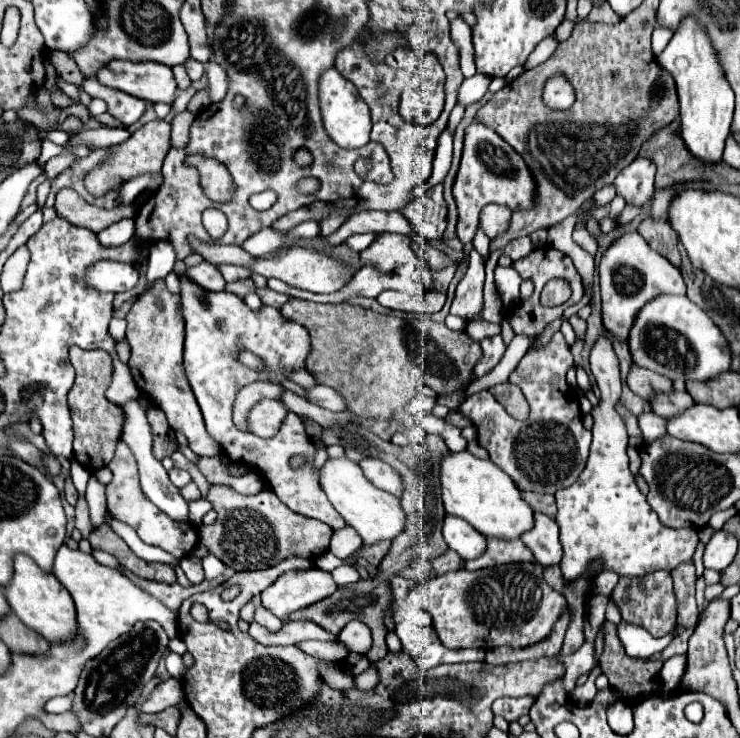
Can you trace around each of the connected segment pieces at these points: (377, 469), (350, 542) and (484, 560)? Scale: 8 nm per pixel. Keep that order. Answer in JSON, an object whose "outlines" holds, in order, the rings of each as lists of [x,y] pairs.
{"outlines":[[[[366,457],[360,461],[360,467],[364,471],[364,475],[378,487],[384,489],[396,497],[402,495],[402,477],[398,477],[398,473],[394,473],[394,469],[390,469],[390,465],[386,465],[380,459],[372,459]]],[[[350,527],[334,531],[329,551],[340,559],[346,559],[350,553],[354,553],[356,549],[362,547],[362,539],[358,537],[358,533]]],[[[488,539],[488,549],[482,557],[472,559],[472,561],[464,561],[464,567],[468,567],[470,571],[478,571],[484,567],[494,567],[494,565],[504,565],[504,563],[536,563],[534,555],[530,553],[530,549],[526,549],[526,545],[522,545],[522,541],[502,541],[502,539]]]]}

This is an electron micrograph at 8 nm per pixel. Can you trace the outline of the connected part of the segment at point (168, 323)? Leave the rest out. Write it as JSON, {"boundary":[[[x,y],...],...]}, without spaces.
{"boundary":[[[164,279],[154,281],[138,299],[134,301],[130,313],[126,315],[128,329],[126,339],[132,347],[132,355],[128,367],[136,377],[140,391],[152,399],[168,417],[168,423],[174,431],[180,431],[188,439],[188,447],[204,457],[220,455],[220,445],[206,433],[202,413],[198,409],[196,397],[186,381],[182,369],[182,353],[184,353],[184,317],[180,295],[172,295],[166,289]]]}

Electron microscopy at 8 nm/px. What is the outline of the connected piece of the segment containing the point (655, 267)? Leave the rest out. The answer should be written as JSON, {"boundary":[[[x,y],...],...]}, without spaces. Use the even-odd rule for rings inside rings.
{"boundary":[[[626,233],[616,239],[600,261],[600,291],[602,291],[602,325],[620,343],[626,343],[630,325],[638,317],[642,305],[654,297],[666,295],[686,295],[686,283],[678,267],[670,265],[666,257],[654,253],[638,233]]]}

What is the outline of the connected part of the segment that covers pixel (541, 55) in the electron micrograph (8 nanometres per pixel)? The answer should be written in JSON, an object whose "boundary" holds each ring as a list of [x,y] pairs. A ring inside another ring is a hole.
{"boundary":[[[552,33],[548,39],[544,39],[542,43],[538,43],[538,47],[532,51],[532,55],[528,57],[528,61],[524,63],[524,67],[530,69],[530,67],[536,67],[536,65],[548,61],[548,59],[552,57],[552,53],[556,51],[556,47],[558,47],[558,39],[556,39],[556,35]]]}

